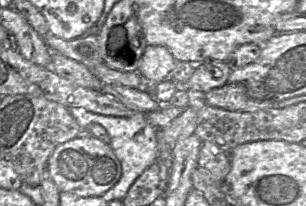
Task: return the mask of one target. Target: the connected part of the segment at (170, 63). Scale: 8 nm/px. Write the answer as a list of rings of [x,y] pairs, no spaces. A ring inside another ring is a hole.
[[[147,45],[140,60],[139,74],[147,84],[158,84],[171,79],[176,60],[170,51],[160,45]]]

